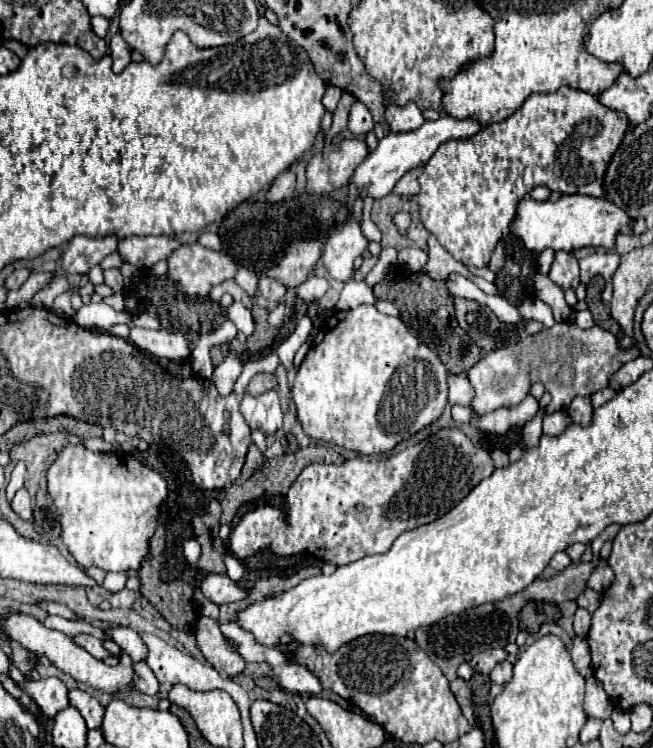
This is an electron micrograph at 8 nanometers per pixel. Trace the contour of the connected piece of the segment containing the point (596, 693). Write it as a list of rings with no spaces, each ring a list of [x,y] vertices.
[[[594,675],[586,677],[584,709],[586,709],[588,717],[598,717],[598,719],[606,719],[614,711],[614,705],[610,703],[610,697],[606,695],[602,683],[598,683],[598,679],[594,679]]]

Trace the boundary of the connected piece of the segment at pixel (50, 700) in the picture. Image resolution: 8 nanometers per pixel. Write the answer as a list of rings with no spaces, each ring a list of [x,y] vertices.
[[[48,677],[42,681],[22,681],[20,689],[42,709],[46,717],[54,717],[58,711],[70,705],[68,689],[58,677]]]

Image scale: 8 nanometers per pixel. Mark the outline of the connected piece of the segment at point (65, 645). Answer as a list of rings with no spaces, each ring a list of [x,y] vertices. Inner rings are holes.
[[[16,613],[16,615],[8,617],[8,619],[4,619],[2,623],[4,623],[6,637],[18,641],[22,647],[36,653],[38,657],[46,655],[52,661],[52,665],[56,665],[64,673],[72,675],[76,681],[84,681],[84,683],[92,685],[94,689],[100,689],[100,691],[106,691],[106,693],[114,693],[118,689],[132,689],[132,659],[130,657],[128,657],[128,663],[120,663],[116,667],[110,667],[110,665],[102,663],[100,659],[94,659],[82,647],[74,645],[68,639],[68,635],[64,635],[60,631],[46,629],[38,619],[34,619],[32,615],[26,615],[26,613]]]

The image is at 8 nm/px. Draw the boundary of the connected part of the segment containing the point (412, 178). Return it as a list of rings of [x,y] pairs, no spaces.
[[[418,165],[416,169],[412,169],[404,179],[400,179],[400,183],[394,185],[394,195],[416,195],[420,191],[418,183],[416,183],[416,177],[422,173],[422,167]]]

